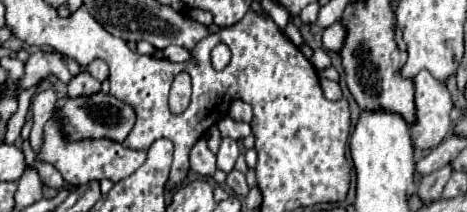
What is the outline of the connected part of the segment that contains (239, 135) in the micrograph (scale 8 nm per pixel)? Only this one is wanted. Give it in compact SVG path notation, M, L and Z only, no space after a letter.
M224 117L218 123L218 129L220 129L222 137L230 137L230 139L236 139L236 141L240 141L240 139L244 139L244 137L248 137L252 133L248 123L238 123L238 121L230 119L230 117Z

